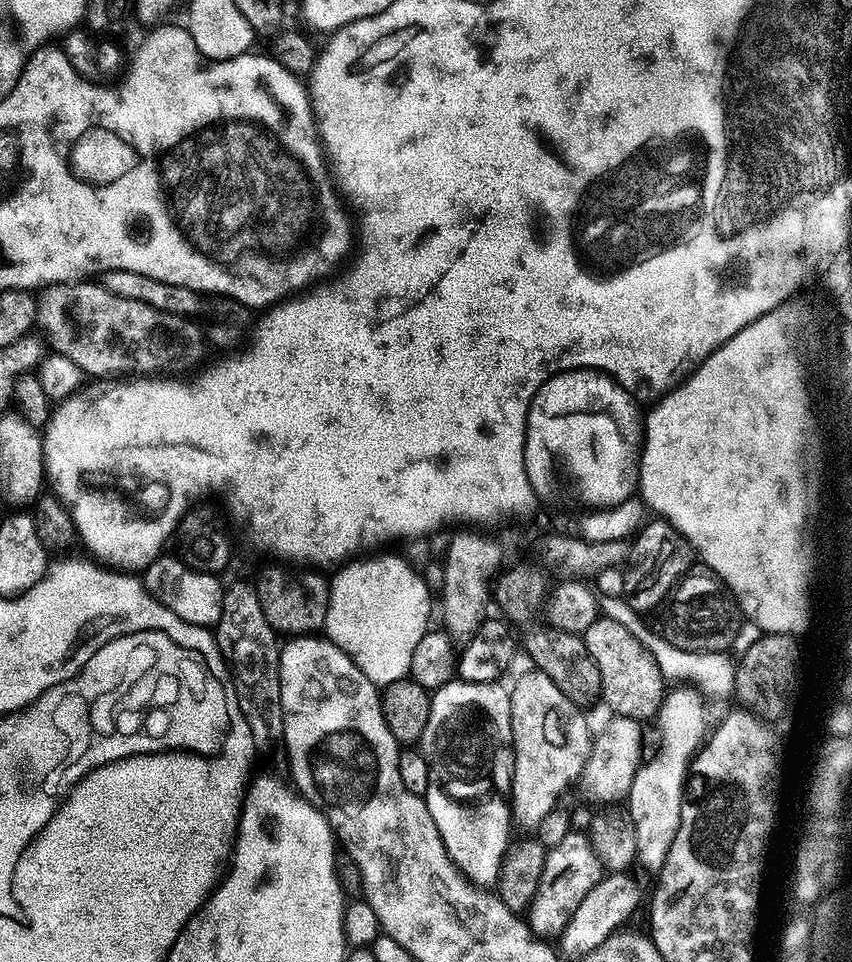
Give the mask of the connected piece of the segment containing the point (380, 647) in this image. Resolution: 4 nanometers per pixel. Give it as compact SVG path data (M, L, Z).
M384 554L373 555L373 560L345 563L337 571L341 572L331 577L322 632L352 659L369 682L385 686L408 676L414 646L429 631L428 615L433 615L434 604L428 601L423 575L403 555L380 555Z

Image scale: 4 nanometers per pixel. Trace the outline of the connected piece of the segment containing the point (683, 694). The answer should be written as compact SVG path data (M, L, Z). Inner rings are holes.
M680 688L666 700L659 701L659 709L654 721L660 727L660 749L649 764L644 764L632 776L632 785L628 788L628 820L632 836L638 842L651 838L654 830L662 830L669 823L675 825L680 803L684 801L684 785L690 771L692 757L705 743L704 704L705 697L695 689Z

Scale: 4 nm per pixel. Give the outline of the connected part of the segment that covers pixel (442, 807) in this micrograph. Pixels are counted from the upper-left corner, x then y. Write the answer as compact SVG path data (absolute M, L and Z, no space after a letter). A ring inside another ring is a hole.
M484 772L476 780L466 778L466 774L452 774L450 778L428 782L428 789L422 796L428 817L436 827L452 864L469 883L480 888L493 887L499 881L500 864L510 846L507 828L509 805L499 791L493 790L492 782L494 772ZM470 788L482 788L488 792L474 794L468 792ZM468 794L474 794L474 798L468 798Z

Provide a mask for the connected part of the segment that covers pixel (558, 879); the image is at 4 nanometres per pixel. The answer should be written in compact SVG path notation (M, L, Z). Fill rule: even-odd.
M581 831L569 832L566 838L562 838L562 842L547 849L544 853L544 868L540 871L540 881L526 904L526 923L532 935L537 938L559 937L570 922L574 910L578 910L582 898L601 879L600 860L593 852L587 835Z

